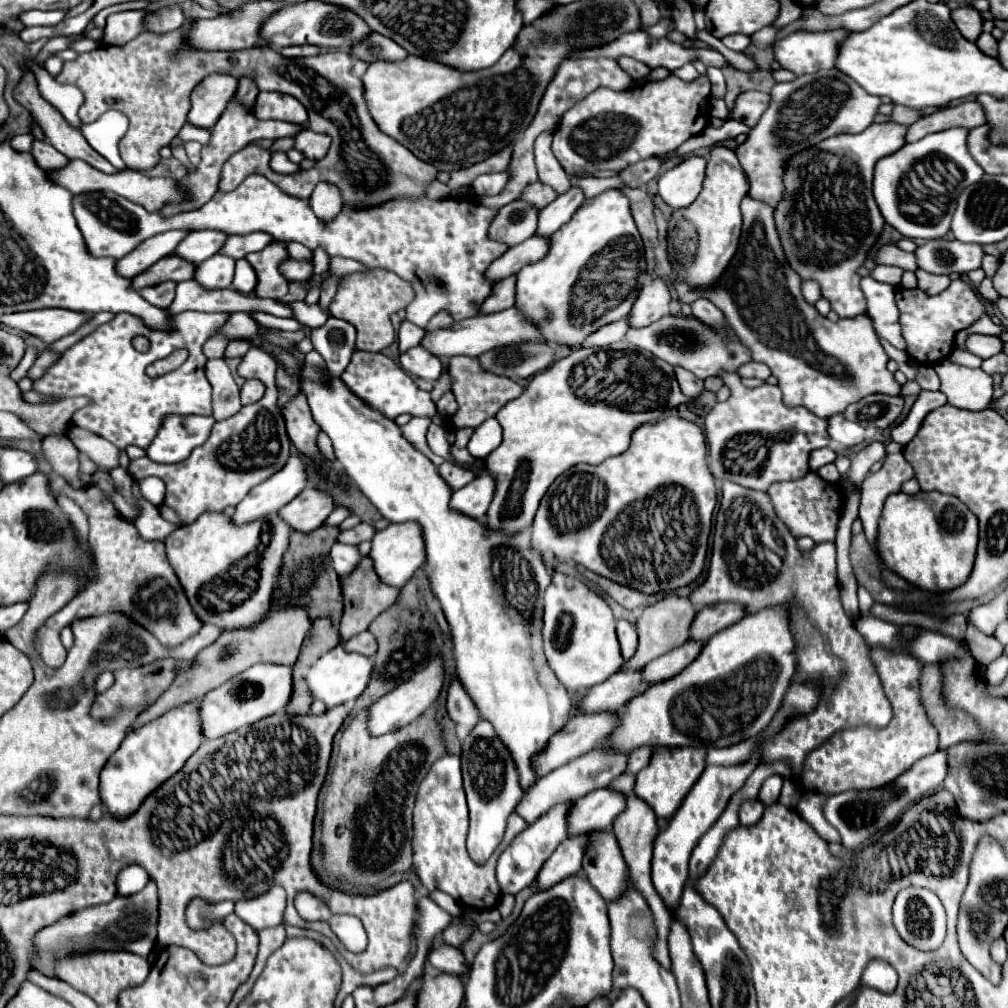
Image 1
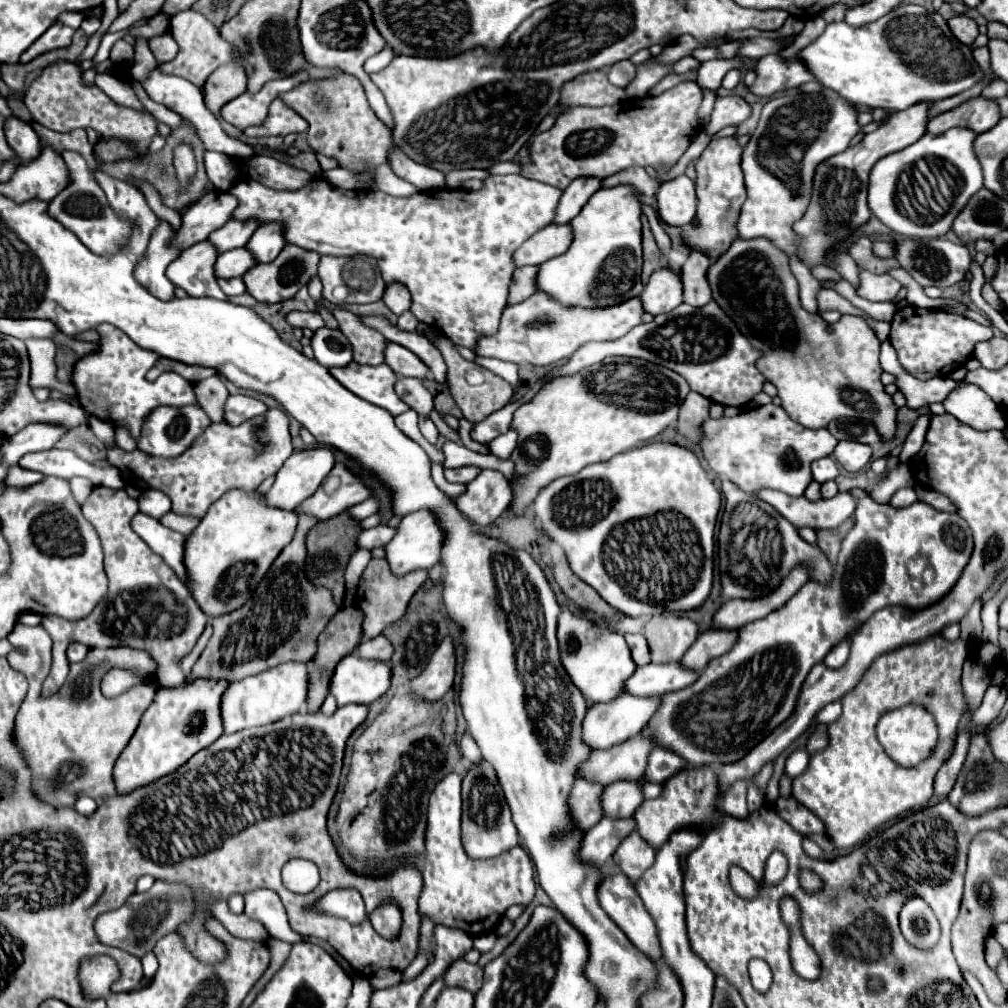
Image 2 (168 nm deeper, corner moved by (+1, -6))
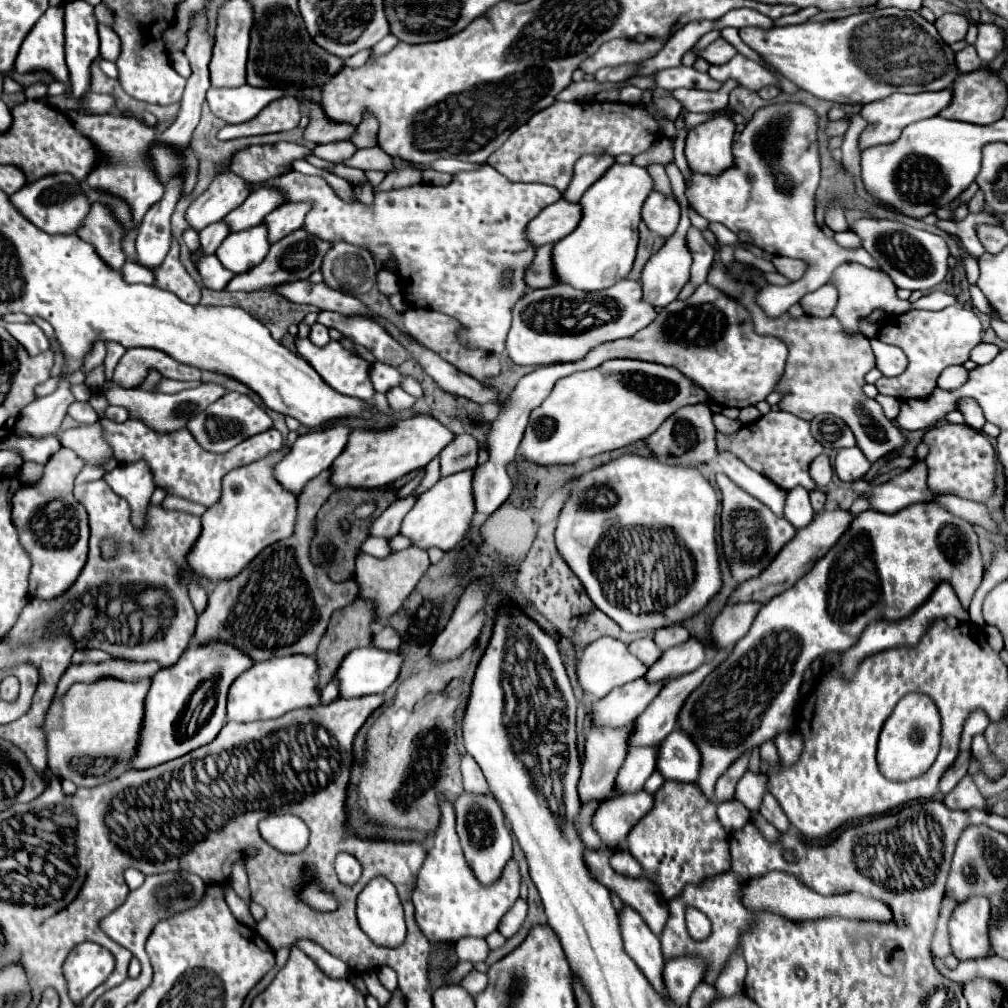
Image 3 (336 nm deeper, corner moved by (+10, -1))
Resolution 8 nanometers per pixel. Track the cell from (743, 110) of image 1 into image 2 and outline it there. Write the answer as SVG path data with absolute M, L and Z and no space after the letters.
M736 95L716 97L710 125L704 131L708 135L716 135L720 129L728 125L740 125L748 117L750 117L750 105L742 97L736 97Z

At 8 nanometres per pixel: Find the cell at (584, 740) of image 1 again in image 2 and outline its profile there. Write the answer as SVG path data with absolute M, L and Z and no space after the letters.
M624 693L612 703L594 703L584 717L584 741L592 749L610 749L612 745L618 745L638 735L648 725L652 715L658 711L660 701L660 697L638 697Z

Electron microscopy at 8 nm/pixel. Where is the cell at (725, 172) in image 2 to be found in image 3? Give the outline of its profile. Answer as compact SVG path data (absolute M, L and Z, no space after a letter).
M725 114L689 130L685 140L685 158L689 168L695 174L721 176L733 164L733 134L735 124Z

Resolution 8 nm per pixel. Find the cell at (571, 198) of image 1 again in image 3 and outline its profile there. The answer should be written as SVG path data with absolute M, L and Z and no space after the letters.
M583 156L581 160L577 160L571 184L563 192L563 198L569 200L569 202L579 202L583 192L595 180L599 180L613 166L613 162L615 160L611 156Z

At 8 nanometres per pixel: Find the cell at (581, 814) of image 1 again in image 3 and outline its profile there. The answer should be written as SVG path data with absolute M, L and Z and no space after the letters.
M635 748L627 754L623 766L617 772L615 788L621 796L643 790L645 780L653 774L657 760L657 748Z

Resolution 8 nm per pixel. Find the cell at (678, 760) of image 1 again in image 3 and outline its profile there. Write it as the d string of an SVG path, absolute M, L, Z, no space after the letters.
M665 780L655 792L653 808L629 832L627 850L659 884L665 900L675 898L685 884L697 884L729 868L729 832L717 818L717 804L703 794L697 782Z

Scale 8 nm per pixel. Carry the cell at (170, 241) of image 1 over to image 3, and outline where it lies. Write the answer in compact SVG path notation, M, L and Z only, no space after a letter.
M233 172L219 174L211 186L197 196L185 212L185 218L193 230L203 230L205 226L223 220L231 210L235 210L249 196L249 182L243 182Z

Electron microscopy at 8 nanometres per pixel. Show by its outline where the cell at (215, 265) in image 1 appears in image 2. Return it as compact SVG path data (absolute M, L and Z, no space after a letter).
M246 247L230 249L218 255L216 277L224 277L224 279L242 277L242 273L246 273L246 269L252 269L256 263L258 261L254 261L254 255Z

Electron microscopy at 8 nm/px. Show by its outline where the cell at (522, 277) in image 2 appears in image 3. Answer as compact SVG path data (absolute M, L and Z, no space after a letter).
M541 246L537 248L537 254L533 258L533 262L527 266L525 270L525 284L529 288L547 288L557 284L555 276L553 276L553 264L551 264L551 248L553 246Z

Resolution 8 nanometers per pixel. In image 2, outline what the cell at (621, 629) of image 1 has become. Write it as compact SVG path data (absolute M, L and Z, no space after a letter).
M624 635L626 643L632 651L632 659L638 667L648 665L650 663L650 649L648 649L648 641L644 635Z

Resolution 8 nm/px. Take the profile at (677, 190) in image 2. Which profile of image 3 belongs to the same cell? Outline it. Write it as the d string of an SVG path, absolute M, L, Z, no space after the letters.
M657 190L649 194L643 204L643 220L655 234L669 238L679 224L679 204L673 196L665 196Z

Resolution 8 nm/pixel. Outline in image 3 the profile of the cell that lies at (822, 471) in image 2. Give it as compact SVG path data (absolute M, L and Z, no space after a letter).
M827 454L817 456L809 466L809 474L819 488L825 488L831 482L831 476L833 476L833 466L831 466L829 456Z

